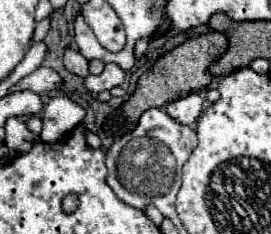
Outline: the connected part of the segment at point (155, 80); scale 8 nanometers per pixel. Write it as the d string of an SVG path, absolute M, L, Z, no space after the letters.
M208 32L196 38L186 40L184 44L176 46L174 50L166 52L156 64L144 72L138 80L138 88L132 94L132 98L122 106L124 114L136 122L148 108L162 108L164 104L184 98L190 92L202 92L208 88L208 84L214 80L214 76L208 72L208 66L220 58L228 48L228 38L222 32Z

